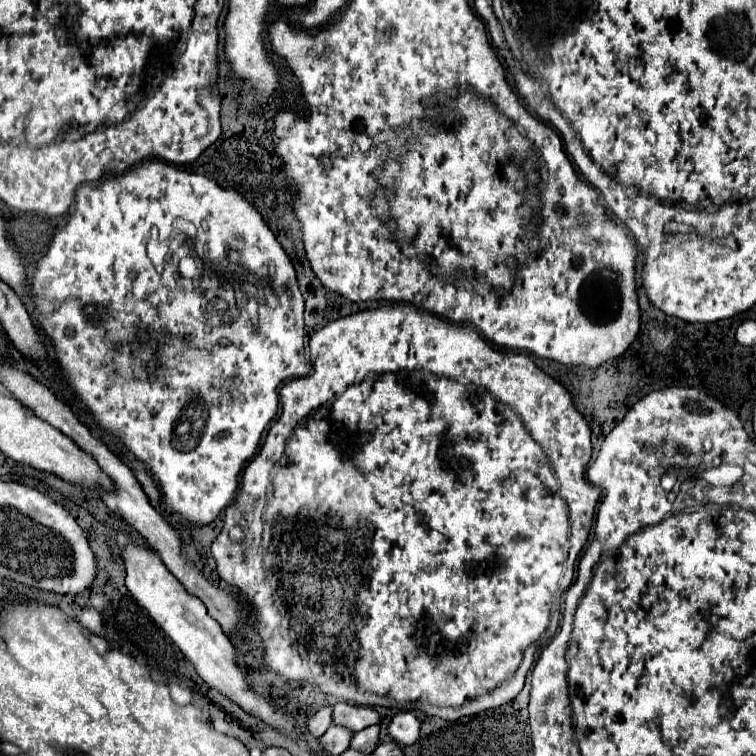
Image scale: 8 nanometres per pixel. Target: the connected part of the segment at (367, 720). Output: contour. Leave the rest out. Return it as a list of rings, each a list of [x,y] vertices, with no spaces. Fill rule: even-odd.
[[[337,702],[333,704],[333,724],[343,726],[351,732],[359,732],[367,726],[379,724],[379,714],[369,708],[369,706],[357,706],[357,704],[347,704],[347,702]]]

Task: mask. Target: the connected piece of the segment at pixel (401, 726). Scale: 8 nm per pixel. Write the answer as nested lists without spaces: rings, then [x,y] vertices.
[[[411,712],[395,714],[387,726],[387,734],[403,746],[413,744],[419,738],[419,730],[421,730],[421,724],[419,724],[417,716]]]

